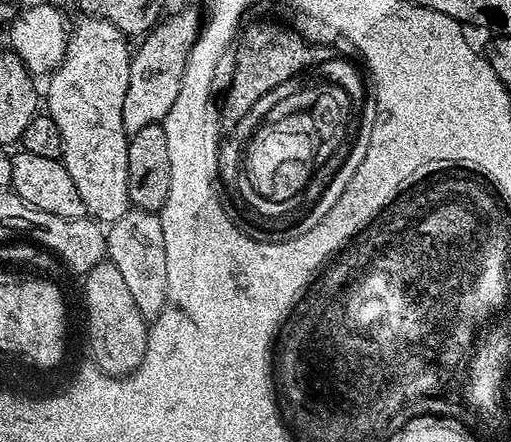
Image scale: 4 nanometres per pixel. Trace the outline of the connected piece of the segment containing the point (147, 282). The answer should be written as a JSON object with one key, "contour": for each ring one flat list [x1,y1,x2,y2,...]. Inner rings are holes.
{"contour":[[129,207,118,222,107,225,107,259,118,266,118,274,126,282,138,310,145,318,155,318,166,302,166,238,162,238,162,222,155,212]]}

